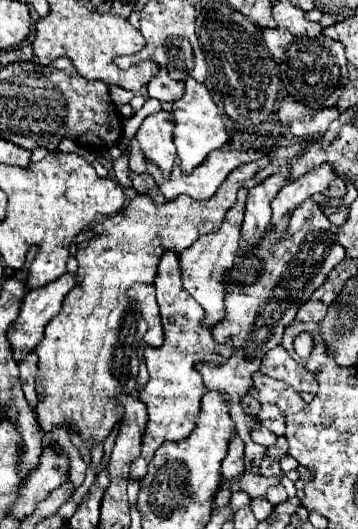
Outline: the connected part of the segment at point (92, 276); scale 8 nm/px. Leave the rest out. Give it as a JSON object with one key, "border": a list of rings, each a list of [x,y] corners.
{"border":[[[257,161],[237,167],[223,181],[217,193],[207,201],[191,201],[187,197],[177,197],[173,201],[157,205],[151,195],[135,195],[125,209],[95,225],[95,237],[91,241],[77,245],[77,285],[67,293],[59,315],[53,317],[53,321],[45,327],[45,337],[35,349],[35,353],[39,355],[37,393],[41,395],[41,401],[37,403],[37,415],[41,433],[45,435],[45,439],[49,439],[49,443],[53,443],[53,439],[49,437],[53,427],[65,427],[69,433],[79,435],[87,449],[91,449],[93,445],[103,443],[113,431],[113,427],[123,419],[123,409],[115,405],[113,397],[117,393],[131,393],[137,387],[137,349],[147,333],[147,323],[141,317],[141,311],[137,309],[135,301],[131,301],[131,297],[125,293],[125,289],[129,289],[133,283],[155,281],[159,259],[167,249],[183,253],[201,235],[217,229],[225,213],[235,203],[237,191],[245,187],[245,181],[253,179],[257,171]]]}

